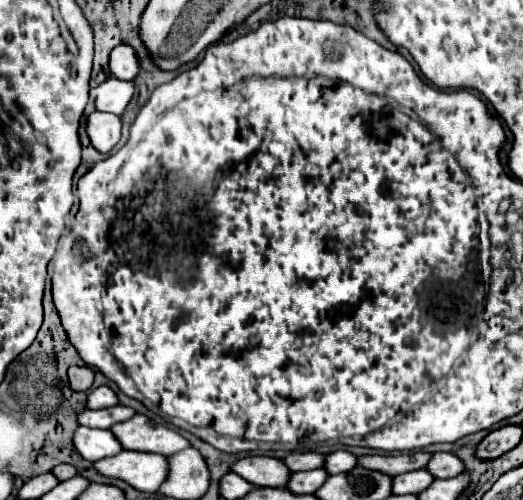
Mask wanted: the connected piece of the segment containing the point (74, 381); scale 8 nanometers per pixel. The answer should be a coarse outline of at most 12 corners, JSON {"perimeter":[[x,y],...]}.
{"perimeter":[[69,366],[69,388],[85,392],[93,384],[93,370]]}

